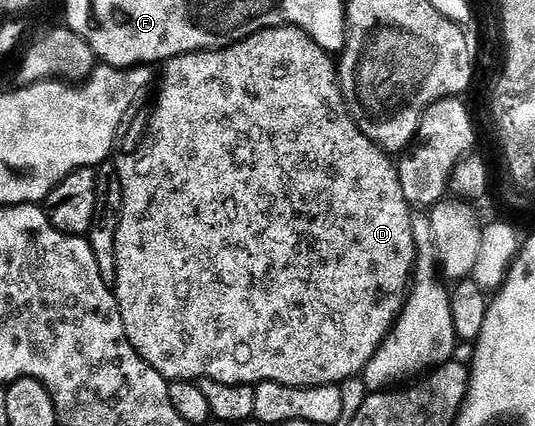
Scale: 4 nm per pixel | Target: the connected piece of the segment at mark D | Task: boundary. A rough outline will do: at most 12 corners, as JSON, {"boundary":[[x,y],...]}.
{"boundary":[[300,27],[167,60],[115,300],[169,381],[340,385],[415,273]]}

